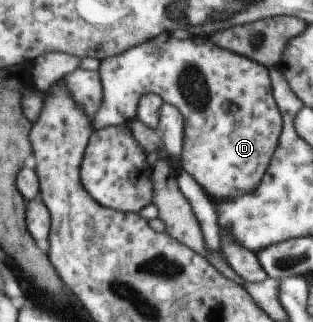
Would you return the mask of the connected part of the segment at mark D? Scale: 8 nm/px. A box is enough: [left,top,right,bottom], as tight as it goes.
[93,32,283,201]

